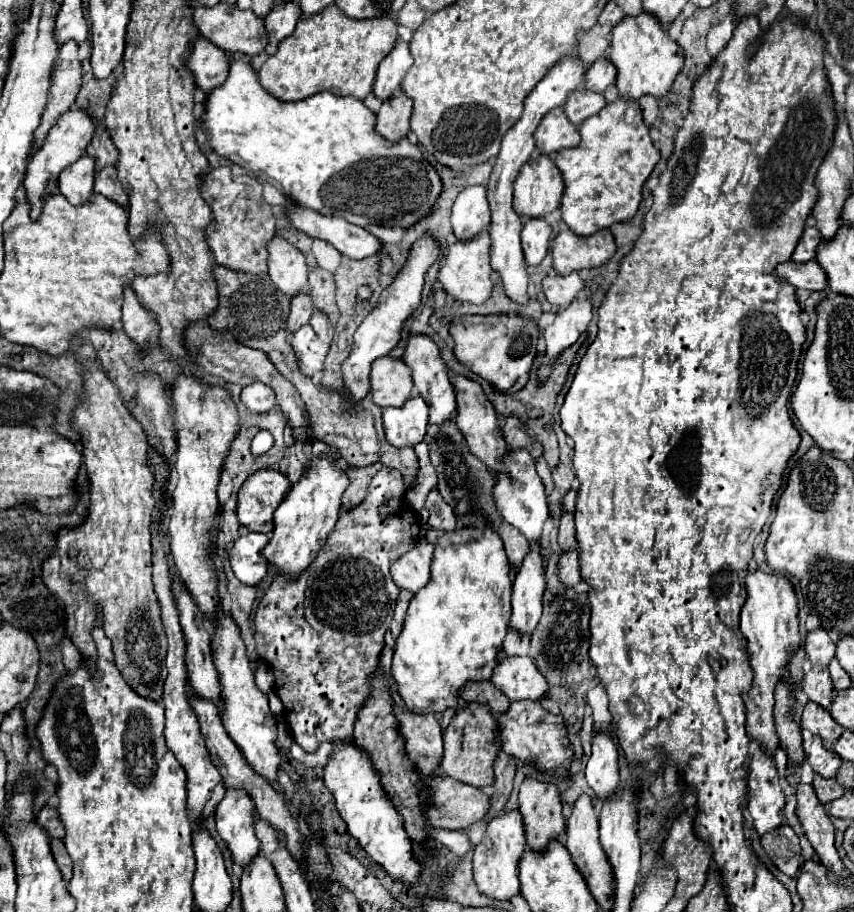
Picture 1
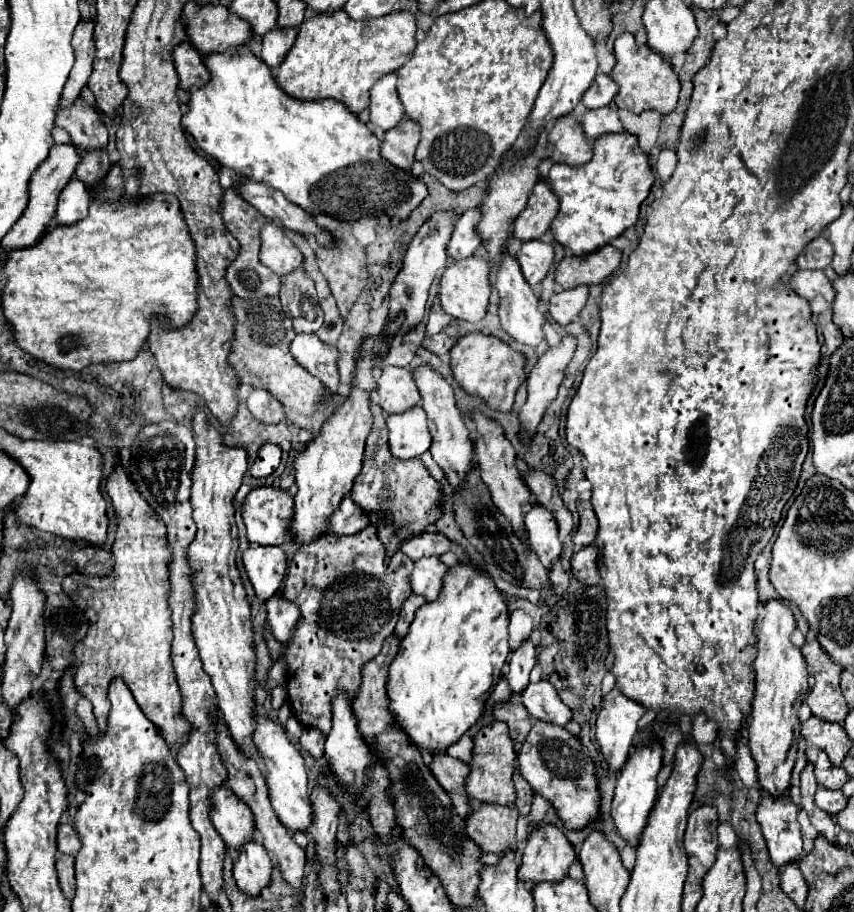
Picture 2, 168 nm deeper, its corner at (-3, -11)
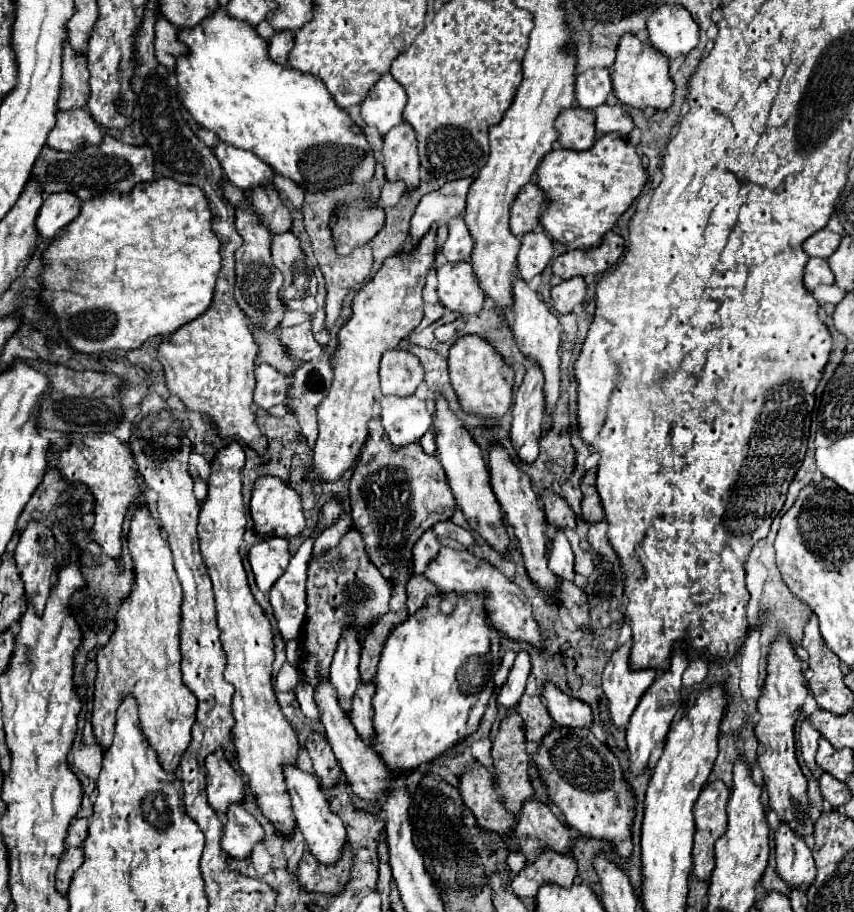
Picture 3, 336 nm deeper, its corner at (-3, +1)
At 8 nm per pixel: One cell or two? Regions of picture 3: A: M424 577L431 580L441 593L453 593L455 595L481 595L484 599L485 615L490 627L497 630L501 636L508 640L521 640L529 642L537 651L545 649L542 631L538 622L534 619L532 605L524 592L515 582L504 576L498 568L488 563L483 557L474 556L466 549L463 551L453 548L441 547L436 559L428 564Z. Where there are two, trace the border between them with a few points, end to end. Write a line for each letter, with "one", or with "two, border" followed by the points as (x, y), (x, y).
A: one

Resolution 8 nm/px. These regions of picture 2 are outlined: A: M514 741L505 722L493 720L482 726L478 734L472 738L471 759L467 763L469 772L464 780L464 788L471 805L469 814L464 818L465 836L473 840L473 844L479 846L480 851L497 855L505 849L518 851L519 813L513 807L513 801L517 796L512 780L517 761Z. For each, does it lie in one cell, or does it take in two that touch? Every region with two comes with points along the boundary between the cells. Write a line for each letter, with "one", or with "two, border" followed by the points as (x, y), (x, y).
A: two, border (470, 802), (476, 800), (512, 805)

